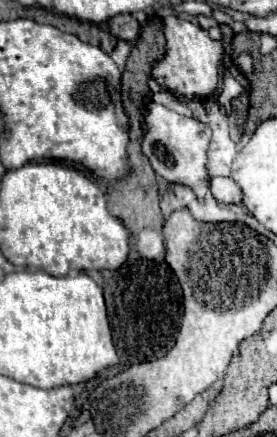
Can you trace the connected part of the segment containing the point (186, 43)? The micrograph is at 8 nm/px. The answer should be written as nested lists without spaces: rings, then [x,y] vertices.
[[[176,16],[164,18],[164,34],[166,34],[166,54],[162,60],[156,60],[152,64],[152,78],[182,104],[210,98],[218,86],[218,66],[224,56],[222,42],[212,40],[208,36],[208,30],[200,28],[198,24],[180,20]]]

